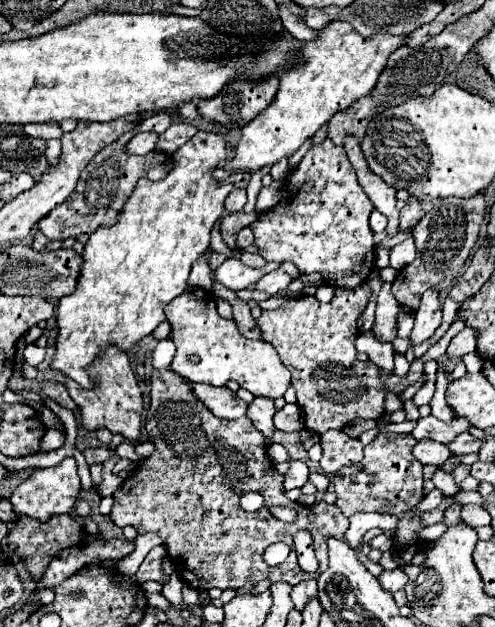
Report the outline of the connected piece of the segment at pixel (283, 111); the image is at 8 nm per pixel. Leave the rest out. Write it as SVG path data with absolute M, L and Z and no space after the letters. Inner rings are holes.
M335 20L319 30L315 40L303 42L301 54L307 62L293 66L281 74L279 90L269 108L241 128L241 140L235 158L227 162L225 170L253 174L265 166L277 164L281 158L293 156L299 146L311 138L333 114L345 112L355 100L369 94L381 68L385 68L387 58L405 42L403 36L377 34L373 38L359 36L349 22Z

